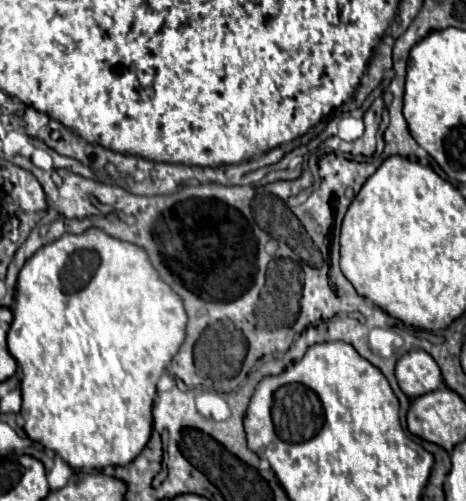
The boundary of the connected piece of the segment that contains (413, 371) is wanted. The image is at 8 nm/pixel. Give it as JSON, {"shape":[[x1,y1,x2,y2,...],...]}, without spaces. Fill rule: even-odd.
{"shape":[[410,350,398,360,396,380,408,398,418,398,442,386,440,368,424,350]]}

